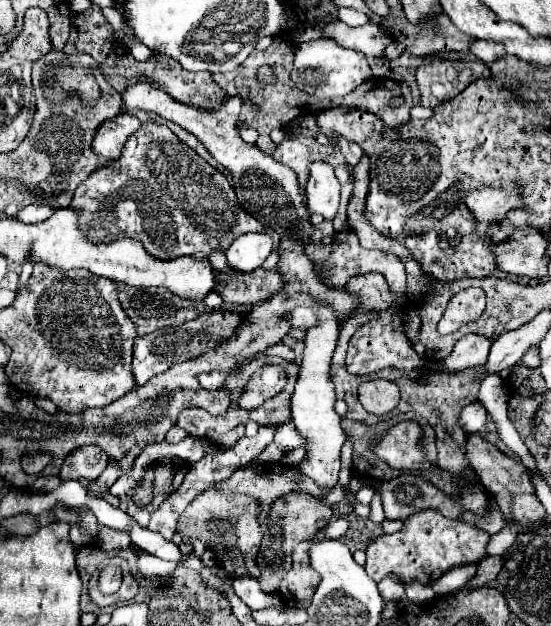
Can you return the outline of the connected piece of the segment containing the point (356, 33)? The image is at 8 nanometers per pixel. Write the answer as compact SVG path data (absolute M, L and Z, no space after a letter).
M335 20L313 28L297 28L291 32L291 38L295 44L321 38L335 40L339 46L363 52L375 76L385 76L385 72L389 72L389 60L385 58L385 48L393 42L393 38L379 24L365 24L353 28L341 20Z

